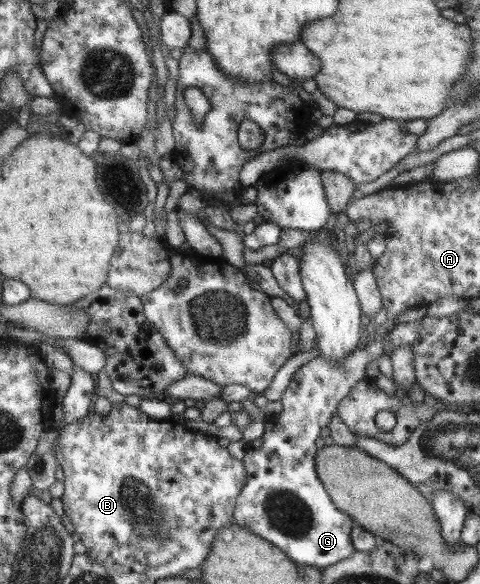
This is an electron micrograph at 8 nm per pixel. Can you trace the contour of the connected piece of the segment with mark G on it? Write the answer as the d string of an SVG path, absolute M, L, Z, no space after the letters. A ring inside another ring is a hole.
M366 347L357 349L342 357L340 362L329 362L325 358L316 357L301 365L289 381L279 401L282 409L275 415L273 423L266 419L262 436L255 441L245 443L245 455L242 458L248 479L244 489L236 500L235 518L237 525L248 529L257 537L272 542L282 550L294 563L309 565L315 568L327 568L352 555L351 531L355 523L352 518L341 511L328 496L327 490L315 477L315 439L319 437L321 427L330 424L330 419L337 412L338 404L353 387L365 378L364 372L371 356L376 355L378 348Z

